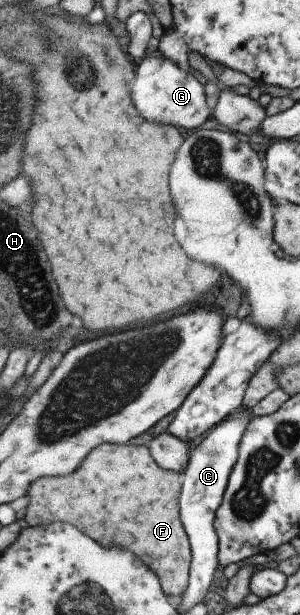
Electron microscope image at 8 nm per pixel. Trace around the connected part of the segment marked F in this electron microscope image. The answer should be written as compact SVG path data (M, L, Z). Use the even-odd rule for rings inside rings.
M105 444L73 476L45 477L34 483L25 519L30 526L65 520L77 524L107 548L119 546L139 554L147 560L147 566L163 576L167 596L179 598L189 590L194 568L190 533L181 520L183 483L184 475L163 470L147 446Z

